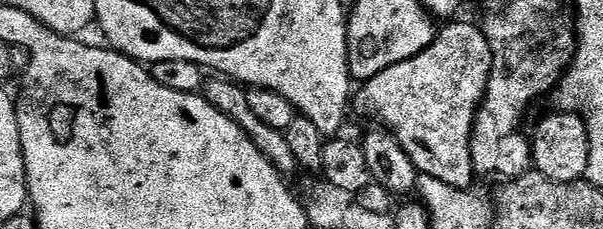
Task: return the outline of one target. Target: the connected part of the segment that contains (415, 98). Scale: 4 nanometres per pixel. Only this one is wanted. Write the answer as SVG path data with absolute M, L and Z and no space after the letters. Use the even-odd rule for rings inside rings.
M453 20L444 25L447 27L436 33L431 46L425 48L415 58L388 67L387 70L383 70L382 74L377 74L370 81L373 88L377 88L377 96L373 96L373 100L381 100L381 113L377 118L382 123L391 120L393 116L399 118L401 108L403 110L405 108L409 108L409 110L417 108L417 112L413 112L413 116L417 116L417 124L421 124L421 128L425 128L425 124L429 124L429 132L421 132L421 128L394 128L391 130L394 138L403 146L403 150L407 150L407 156L411 158L418 173L451 188L469 190L474 185L472 184L473 178L476 179L477 176L471 144L475 113L479 107L479 96L473 92L478 91L480 93L486 87L493 52L489 48L484 31L478 25L476 28L469 22L457 21ZM421 92L435 92L435 98L429 98L429 100L437 102L437 112L433 112L433 116L429 116L429 120L425 120L425 116L421 116L421 100L423 102L427 100L427 98L421 98Z

